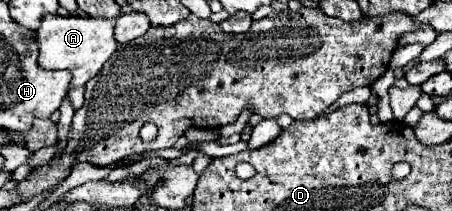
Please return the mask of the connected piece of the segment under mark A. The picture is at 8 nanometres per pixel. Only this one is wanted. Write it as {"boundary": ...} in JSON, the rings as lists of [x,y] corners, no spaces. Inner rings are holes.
{"boundary":[[[45,16],[37,28],[39,42],[39,66],[41,68],[67,68],[73,74],[71,86],[83,86],[87,80],[97,76],[109,56],[117,50],[115,20],[89,18],[89,16]]]}

